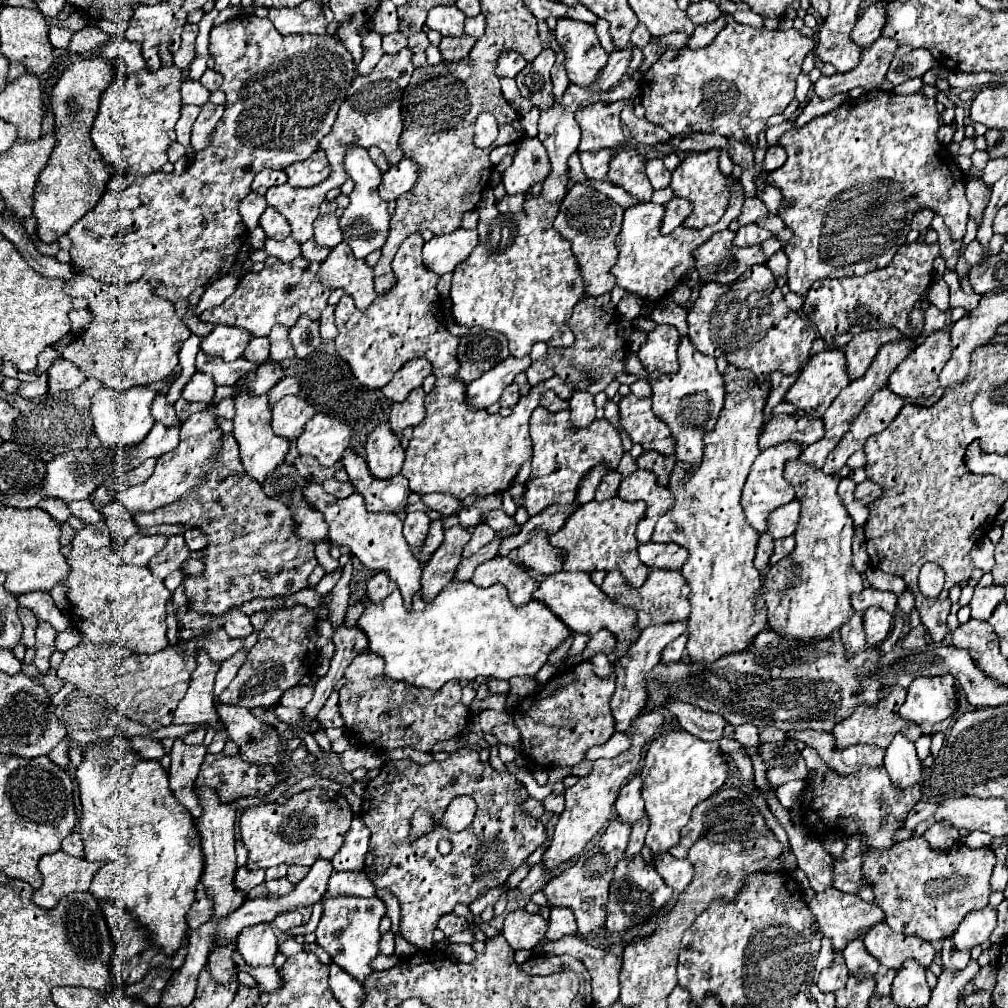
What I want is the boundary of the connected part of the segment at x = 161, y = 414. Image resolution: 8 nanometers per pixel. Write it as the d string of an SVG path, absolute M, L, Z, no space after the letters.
M157 395L155 401L153 401L151 413L153 413L153 419L159 421L159 423L163 423L165 427L177 427L177 423L181 423L179 417L175 415L175 409L173 409L171 405L159 401L159 395Z

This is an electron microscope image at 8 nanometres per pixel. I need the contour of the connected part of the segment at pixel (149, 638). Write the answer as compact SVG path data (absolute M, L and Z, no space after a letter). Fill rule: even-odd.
M105 521L85 525L75 535L67 563L71 571L63 579L63 585L69 589L71 625L83 633L81 643L121 645L137 653L155 653L169 647L165 617L171 591L147 567L123 563L123 557L111 549L111 535Z

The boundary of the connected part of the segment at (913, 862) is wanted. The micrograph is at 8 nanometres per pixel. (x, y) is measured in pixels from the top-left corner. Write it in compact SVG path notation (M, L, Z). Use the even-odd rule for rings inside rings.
M865 835L859 841L863 857L861 873L875 891L875 905L883 909L885 923L895 933L939 943L953 935L967 913L983 909L989 901L989 879L995 867L995 853L989 847L969 849L959 843L947 851L933 851L921 837L901 841L892 848L873 849L867 845L869 839Z

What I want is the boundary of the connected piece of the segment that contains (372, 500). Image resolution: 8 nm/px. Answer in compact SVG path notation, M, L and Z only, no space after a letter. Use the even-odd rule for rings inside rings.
M347 449L341 457L343 467L355 485L355 491L363 495L365 505L369 511L385 511L385 513L399 513L407 505L409 497L409 483L399 473L389 479L377 479L369 473L369 467L363 457L355 455L351 449Z

